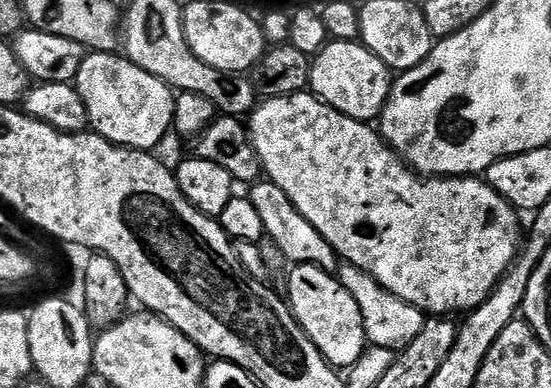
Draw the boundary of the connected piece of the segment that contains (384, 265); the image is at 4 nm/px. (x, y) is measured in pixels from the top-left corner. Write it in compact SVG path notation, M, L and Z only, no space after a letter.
M310 91L291 94L288 97L268 97L260 100L249 114L249 132L266 180L281 187L281 191L285 191L285 195L289 195L293 207L297 207L297 211L301 211L301 215L305 215L305 219L309 219L309 223L313 223L313 227L317 227L317 231L321 231L321 235L325 235L325 239L335 248L340 258L348 265L356 265L364 269L373 279L377 279L377 283L381 287L385 287L385 291L397 295L402 301L417 307L425 315L455 315L451 313L466 315L470 313L472 309L485 303L485 299L494 291L496 283L507 274L508 267L519 255L521 242L525 237L524 230L519 230L520 214L505 198L497 195L497 191L493 191L493 187L487 184L486 180L475 175L432 177L416 173L383 140L378 128L372 127L366 121L349 119L349 115L341 115L341 111L329 107Z

